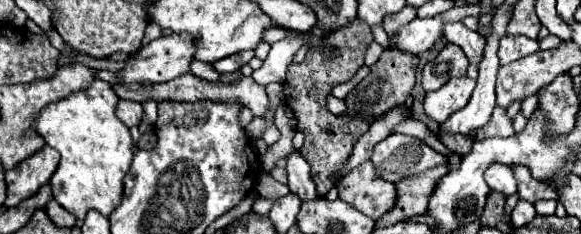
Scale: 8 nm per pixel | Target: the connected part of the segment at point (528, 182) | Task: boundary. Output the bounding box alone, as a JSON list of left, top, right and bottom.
[514,165,560,203]

